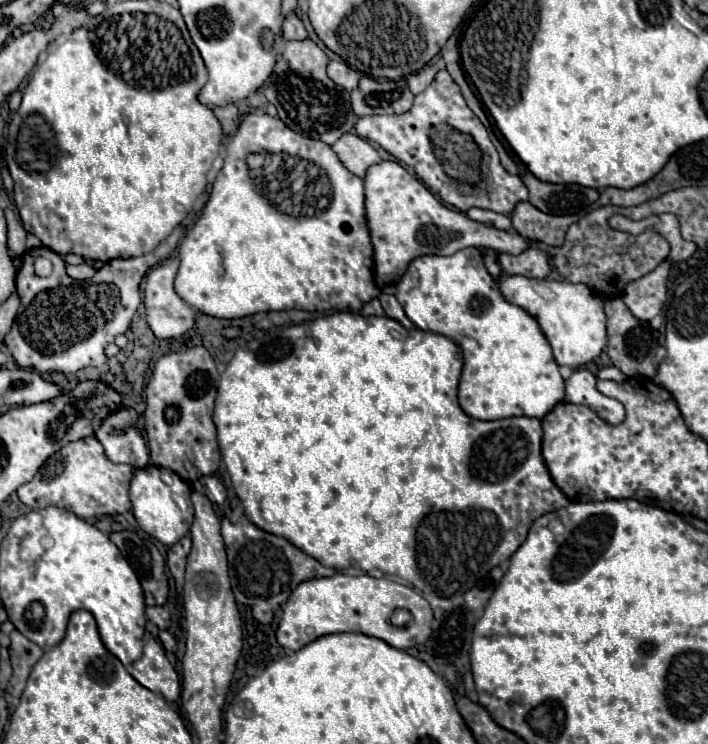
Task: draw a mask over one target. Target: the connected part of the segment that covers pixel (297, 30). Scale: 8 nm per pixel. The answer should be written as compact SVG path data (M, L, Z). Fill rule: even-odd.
M294 12L284 20L284 38L286 40L304 40L304 38L308 38L308 32L306 32L302 20Z

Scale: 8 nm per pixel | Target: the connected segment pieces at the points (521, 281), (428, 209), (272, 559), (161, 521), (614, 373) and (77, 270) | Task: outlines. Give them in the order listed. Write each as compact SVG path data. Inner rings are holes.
M506 276L498 278L498 288L502 296L524 308L540 324L544 336L548 338L554 358L560 366L580 368L598 356L606 344L606 314L604 300L590 286L572 284L568 280L536 280L524 276Z
M380 162L370 166L364 176L364 190L368 228L374 244L374 278L380 288L398 284L410 260L424 254L450 256L462 248L474 246L494 248L496 252L516 256L532 246L530 240L516 234L514 230L498 230L494 226L470 220L458 210L450 210L440 200L436 200L422 182L410 176L396 162Z
M234 508L232 514L222 518L222 536L228 552L232 592L238 604L244 604L252 610L256 624L270 624L280 606L288 600L300 582L336 574L334 568L322 566L318 560L298 550L286 538L260 530L244 516L242 508Z
M156 464L136 470L130 482L130 500L132 500L132 512L136 516L136 522L148 536L168 546L176 544L190 530L192 508L188 496L190 496L188 482L184 482L178 474L164 470ZM164 476L168 476L168 480L164 480Z
M602 366L596 376L602 378L602 380L616 380L616 382L620 382L620 380L626 378L626 376L624 376L618 368L614 368L614 366Z
M82 264L82 266L66 266L68 276L74 280L90 280L96 274L96 268L90 264Z

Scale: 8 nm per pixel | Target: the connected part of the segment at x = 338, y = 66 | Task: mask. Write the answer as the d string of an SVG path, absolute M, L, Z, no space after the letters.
M334 60L328 62L328 76L344 90L354 90L360 80L358 72L354 72L346 62L334 62Z

